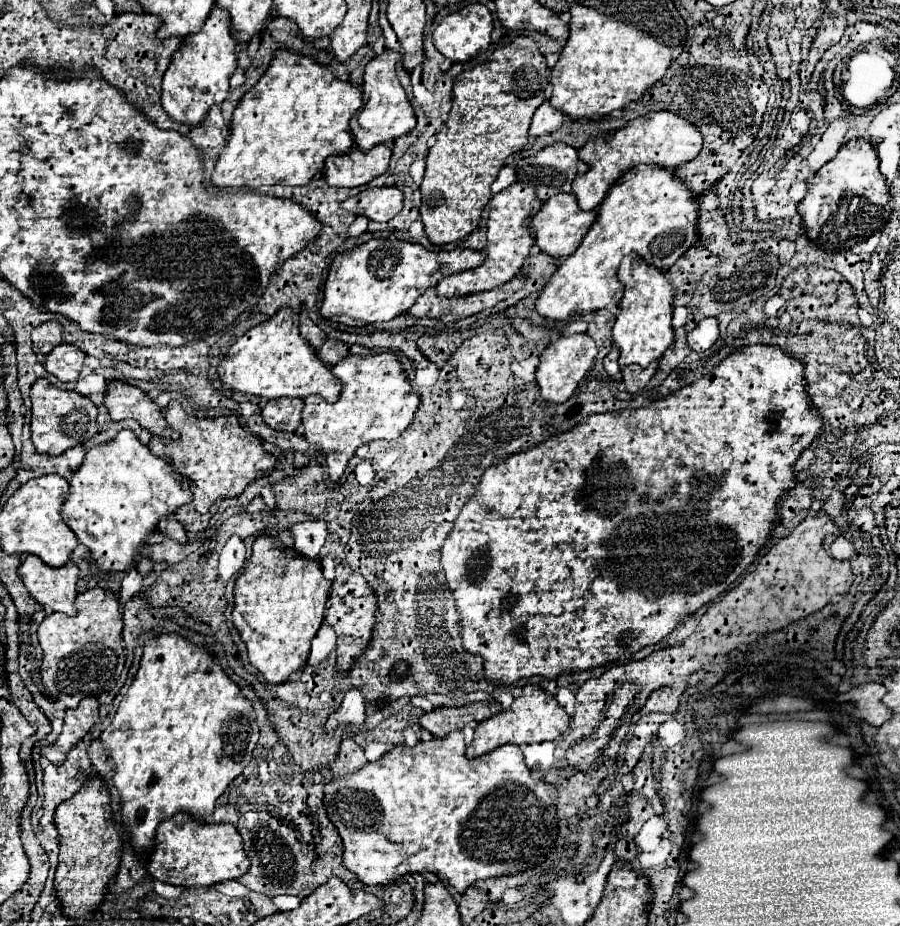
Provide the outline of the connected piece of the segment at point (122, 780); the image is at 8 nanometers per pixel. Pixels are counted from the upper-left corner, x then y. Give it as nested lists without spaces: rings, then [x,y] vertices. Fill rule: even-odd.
[[[165,633],[145,641],[139,671],[129,691],[123,695],[113,721],[101,733],[101,743],[115,765],[113,783],[123,799],[123,819],[141,861],[149,857],[155,829],[161,821],[179,811],[187,811],[201,823],[211,819],[217,797],[223,795],[227,785],[241,775],[251,761],[251,753],[259,739],[255,717],[251,701],[245,699],[239,685],[229,679],[209,649],[177,633]]]

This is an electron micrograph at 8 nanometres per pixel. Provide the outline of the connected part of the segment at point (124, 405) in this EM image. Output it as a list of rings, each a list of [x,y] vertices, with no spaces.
[[[111,379],[107,381],[107,393],[105,393],[103,405],[109,409],[109,415],[113,421],[131,417],[131,419],[137,419],[141,427],[149,429],[151,435],[163,435],[163,437],[171,435],[171,429],[161,409],[139,387],[133,387],[119,379]]]

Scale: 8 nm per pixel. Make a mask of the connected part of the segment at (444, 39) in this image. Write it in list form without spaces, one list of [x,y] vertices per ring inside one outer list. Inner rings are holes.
[[[469,3],[455,13],[443,17],[433,31],[435,49],[451,61],[467,61],[477,51],[485,51],[491,43],[493,17],[481,3]]]

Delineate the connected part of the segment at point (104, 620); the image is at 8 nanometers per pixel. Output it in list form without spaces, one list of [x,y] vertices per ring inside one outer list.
[[[95,587],[77,597],[79,613],[69,617],[65,613],[53,613],[39,625],[39,643],[45,651],[41,677],[45,689],[67,707],[77,707],[85,697],[99,697],[103,691],[111,691],[123,673],[125,651],[121,647],[123,615],[119,601],[109,597],[105,589]]]

